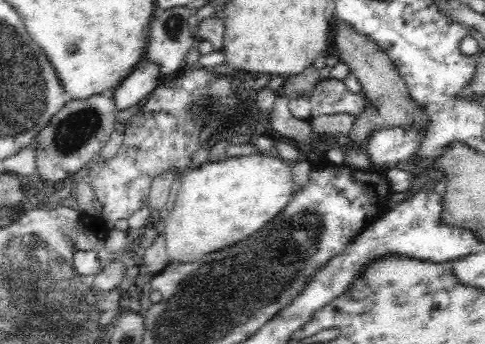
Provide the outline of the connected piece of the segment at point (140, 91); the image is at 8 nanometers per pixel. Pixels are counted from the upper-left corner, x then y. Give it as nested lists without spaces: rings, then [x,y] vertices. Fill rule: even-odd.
[[[143,59],[134,73],[131,73],[119,87],[113,90],[112,100],[116,113],[142,104],[157,87],[160,79],[159,68]]]

